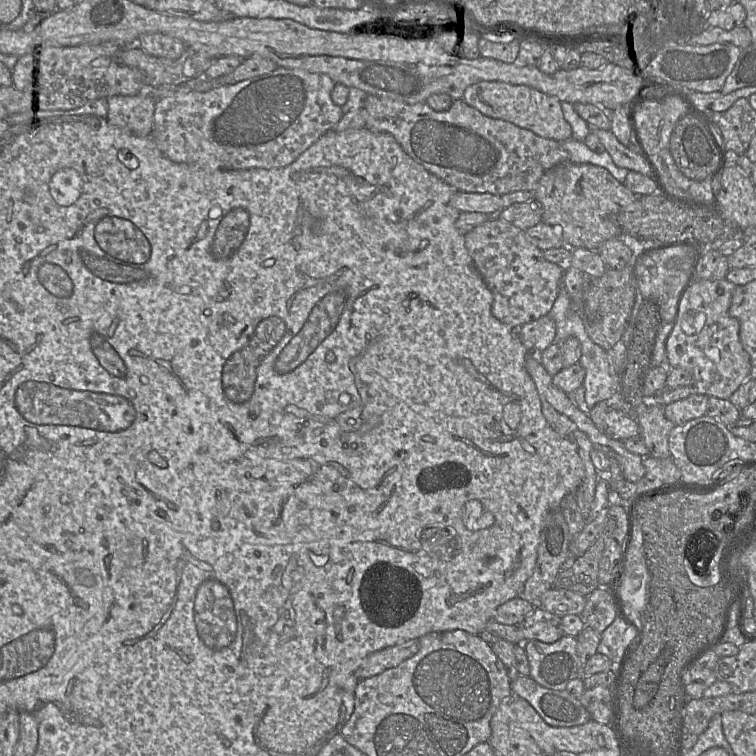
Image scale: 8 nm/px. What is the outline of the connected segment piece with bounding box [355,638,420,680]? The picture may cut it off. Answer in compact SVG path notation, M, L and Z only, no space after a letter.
M416 638L373 652L359 666L355 672L355 676L358 680L364 680L378 675L413 657L419 649L420 642Z

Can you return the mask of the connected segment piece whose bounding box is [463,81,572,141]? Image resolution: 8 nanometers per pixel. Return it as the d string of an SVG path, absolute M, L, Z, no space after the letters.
M480 81L465 90L463 99L488 117L511 122L540 137L556 141L572 138L572 128L564 118L561 101L535 88L501 81Z

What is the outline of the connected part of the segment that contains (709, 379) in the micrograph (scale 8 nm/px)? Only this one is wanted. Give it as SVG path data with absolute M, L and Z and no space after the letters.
M692 280L679 301L674 327L666 342L666 356L670 368L682 368L692 374L695 394L730 400L731 395L750 377L754 367L739 336L740 323L729 314L731 299L737 285L729 280Z

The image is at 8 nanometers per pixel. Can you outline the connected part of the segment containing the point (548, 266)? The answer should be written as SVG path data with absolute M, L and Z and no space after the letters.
M490 217L465 235L466 248L483 280L493 294L492 314L514 329L548 315L559 294L563 268L547 261L524 230Z

